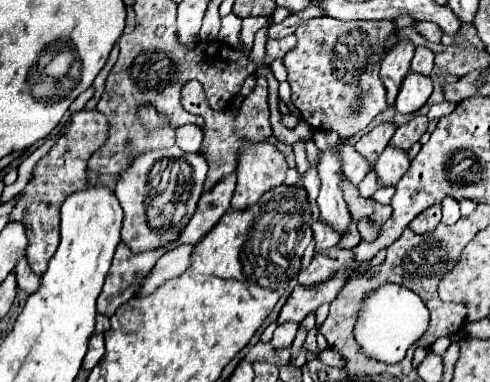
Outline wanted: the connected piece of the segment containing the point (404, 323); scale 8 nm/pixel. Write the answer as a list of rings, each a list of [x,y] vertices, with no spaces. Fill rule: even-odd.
[[[395,283],[381,285],[373,297],[367,297],[355,327],[355,339],[361,349],[383,363],[399,363],[405,357],[405,351],[425,333],[429,325],[429,309],[409,289],[397,287]]]

